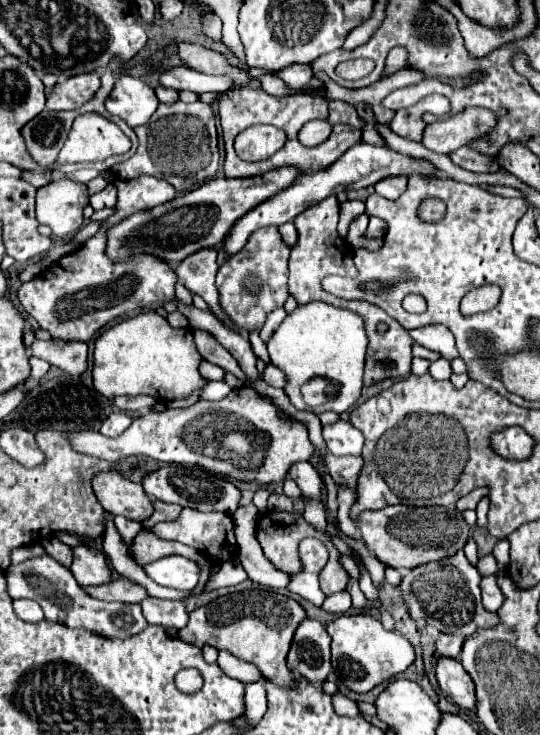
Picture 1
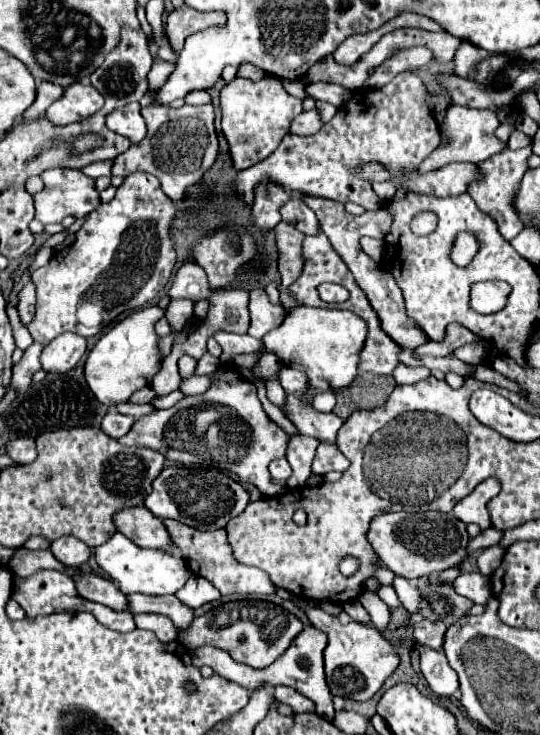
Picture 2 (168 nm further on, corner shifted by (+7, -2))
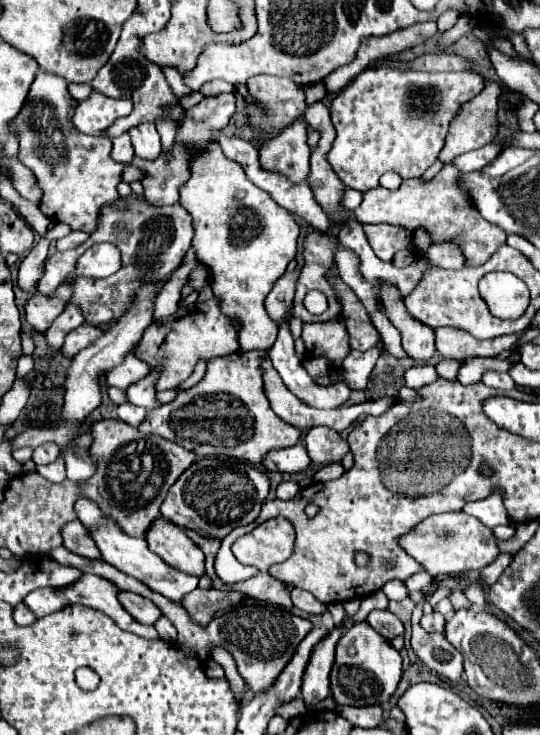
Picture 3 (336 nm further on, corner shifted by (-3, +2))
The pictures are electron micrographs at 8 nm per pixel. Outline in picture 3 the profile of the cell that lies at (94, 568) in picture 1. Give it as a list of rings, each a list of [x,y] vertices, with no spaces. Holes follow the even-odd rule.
[[[122,592],[120,602],[138,622],[142,622],[146,626],[154,626],[154,622],[158,622],[158,618],[162,616],[162,612],[154,606],[154,602],[146,600],[138,594],[132,594],[132,592]]]

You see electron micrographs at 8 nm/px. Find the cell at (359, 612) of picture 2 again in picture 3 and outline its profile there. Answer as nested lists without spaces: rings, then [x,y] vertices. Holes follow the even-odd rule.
[[[374,610],[374,612],[368,616],[368,624],[370,624],[378,634],[382,634],[382,636],[388,638],[388,640],[404,634],[404,624],[402,624],[392,612]]]

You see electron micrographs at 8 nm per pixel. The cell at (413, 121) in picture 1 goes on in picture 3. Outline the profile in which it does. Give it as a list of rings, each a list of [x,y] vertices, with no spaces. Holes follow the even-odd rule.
[[[398,68],[364,70],[350,86],[346,86],[338,96],[334,96],[331,102],[330,117],[336,128],[336,140],[328,154],[328,162],[332,164],[344,186],[354,188],[358,192],[376,188],[378,178],[384,172],[396,172],[404,180],[418,178],[438,160],[454,114],[458,114],[462,104],[474,98],[482,90],[482,86],[482,74],[468,72],[402,72]]]

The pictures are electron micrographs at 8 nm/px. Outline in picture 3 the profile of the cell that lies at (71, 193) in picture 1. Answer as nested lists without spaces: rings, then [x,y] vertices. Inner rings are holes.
[[[38,72],[38,78],[30,86],[26,106],[10,122],[10,128],[18,138],[18,160],[34,172],[42,188],[40,210],[54,222],[66,222],[72,230],[90,234],[98,228],[102,208],[120,200],[118,184],[122,182],[126,164],[110,158],[110,140],[92,138],[74,130],[70,122],[72,112],[74,102],[68,92],[68,82],[56,74]]]

